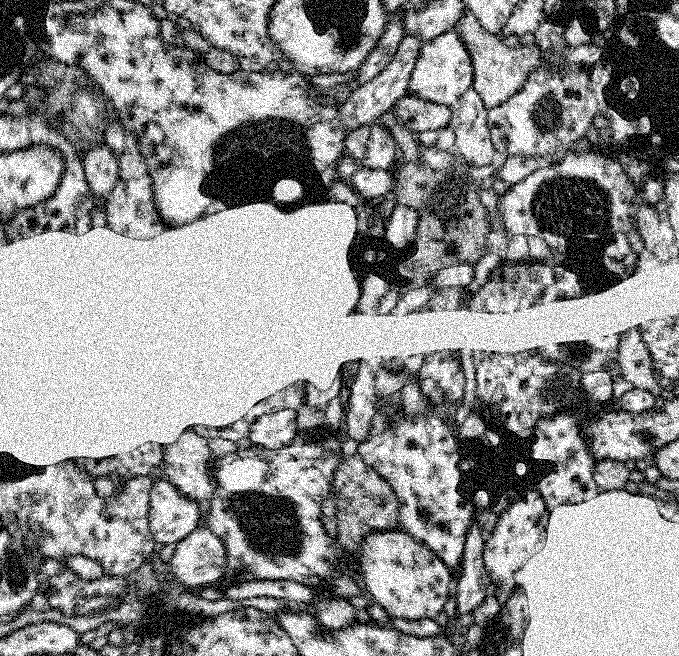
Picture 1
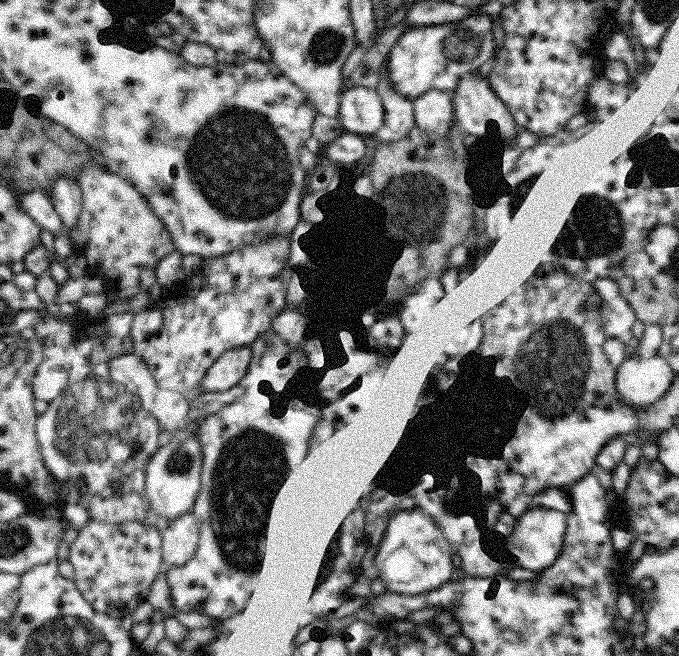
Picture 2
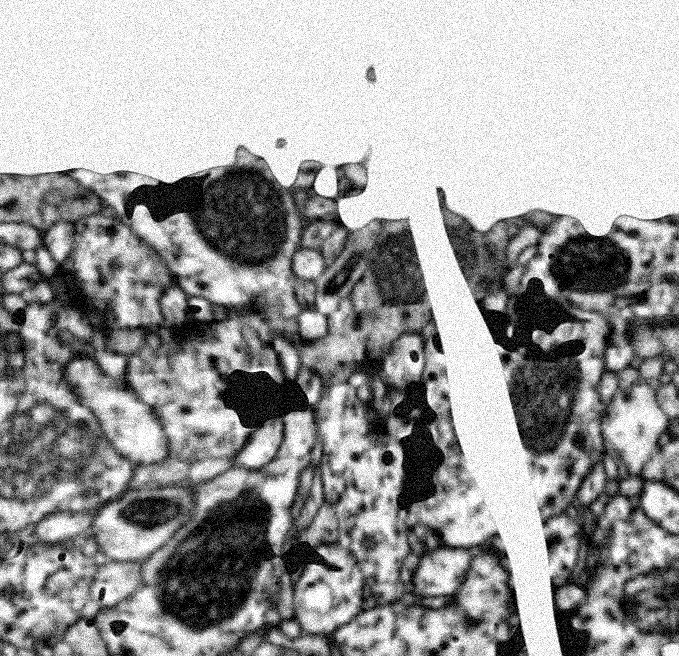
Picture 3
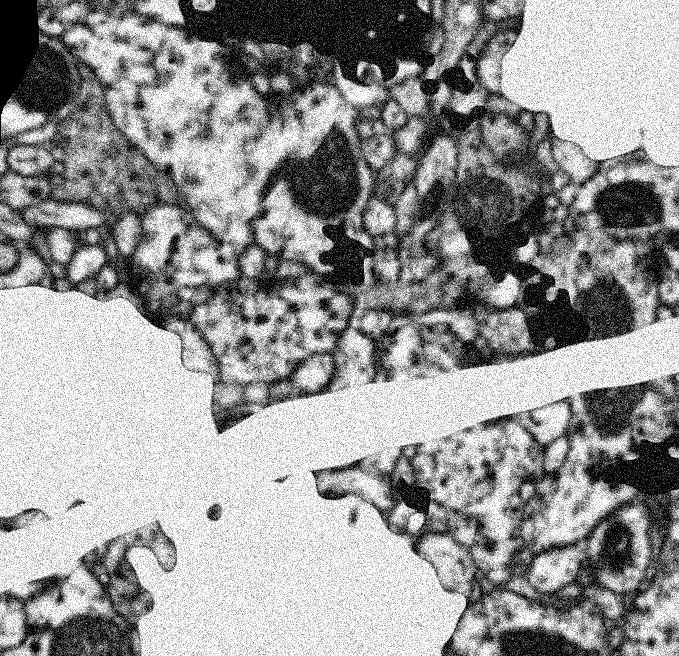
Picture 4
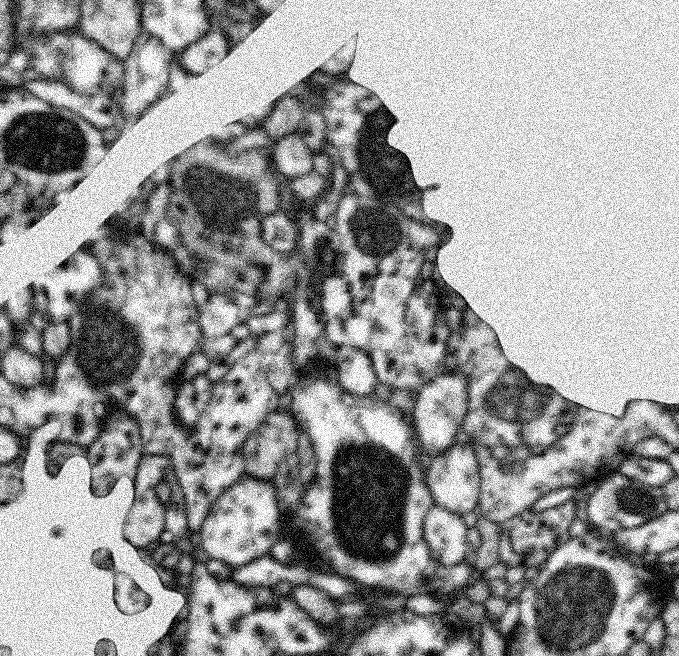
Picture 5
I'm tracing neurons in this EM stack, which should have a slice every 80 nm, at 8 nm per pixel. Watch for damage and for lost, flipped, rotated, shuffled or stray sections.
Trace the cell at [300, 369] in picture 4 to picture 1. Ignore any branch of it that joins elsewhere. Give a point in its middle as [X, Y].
[273, 431]

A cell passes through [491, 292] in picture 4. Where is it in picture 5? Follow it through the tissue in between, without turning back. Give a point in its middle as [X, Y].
[218, 317]

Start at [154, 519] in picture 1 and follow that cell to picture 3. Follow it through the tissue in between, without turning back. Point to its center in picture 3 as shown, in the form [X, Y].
[132, 527]

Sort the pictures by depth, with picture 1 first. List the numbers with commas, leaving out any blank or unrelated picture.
1, 5, 2, 3, 4

